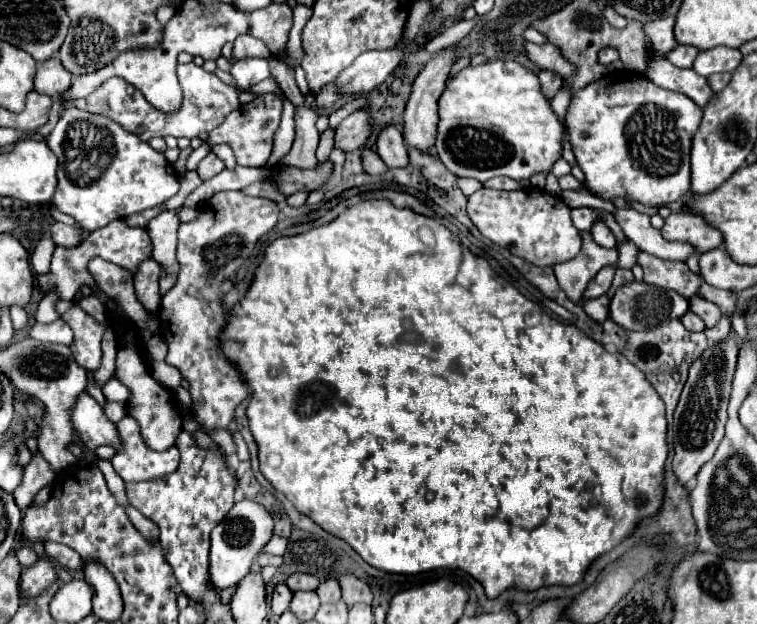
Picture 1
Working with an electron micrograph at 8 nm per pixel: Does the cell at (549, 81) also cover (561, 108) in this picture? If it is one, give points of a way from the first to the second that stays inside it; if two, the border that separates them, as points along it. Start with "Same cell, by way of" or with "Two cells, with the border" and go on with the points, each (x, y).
Two cells, with the border (550, 99), (553, 99), (555, 97), (555, 94), (557, 94), (557, 92), (563, 86)

